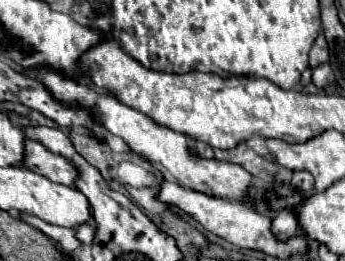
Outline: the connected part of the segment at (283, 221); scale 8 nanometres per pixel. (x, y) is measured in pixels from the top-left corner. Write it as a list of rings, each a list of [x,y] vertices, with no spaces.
[[[283,209],[273,219],[273,231],[277,231],[277,235],[281,235],[281,239],[289,239],[289,235],[295,235],[297,227],[299,227],[299,221],[297,221],[297,213],[293,209]]]

